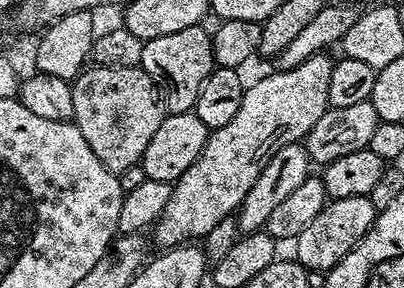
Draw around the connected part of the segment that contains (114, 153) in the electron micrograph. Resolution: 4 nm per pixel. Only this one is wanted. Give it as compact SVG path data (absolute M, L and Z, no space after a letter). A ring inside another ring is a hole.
M90 66L71 83L73 89L73 117L79 133L91 145L95 157L107 165L109 171L120 172L136 167L147 149L155 129L167 111L159 94L158 84L142 67Z

